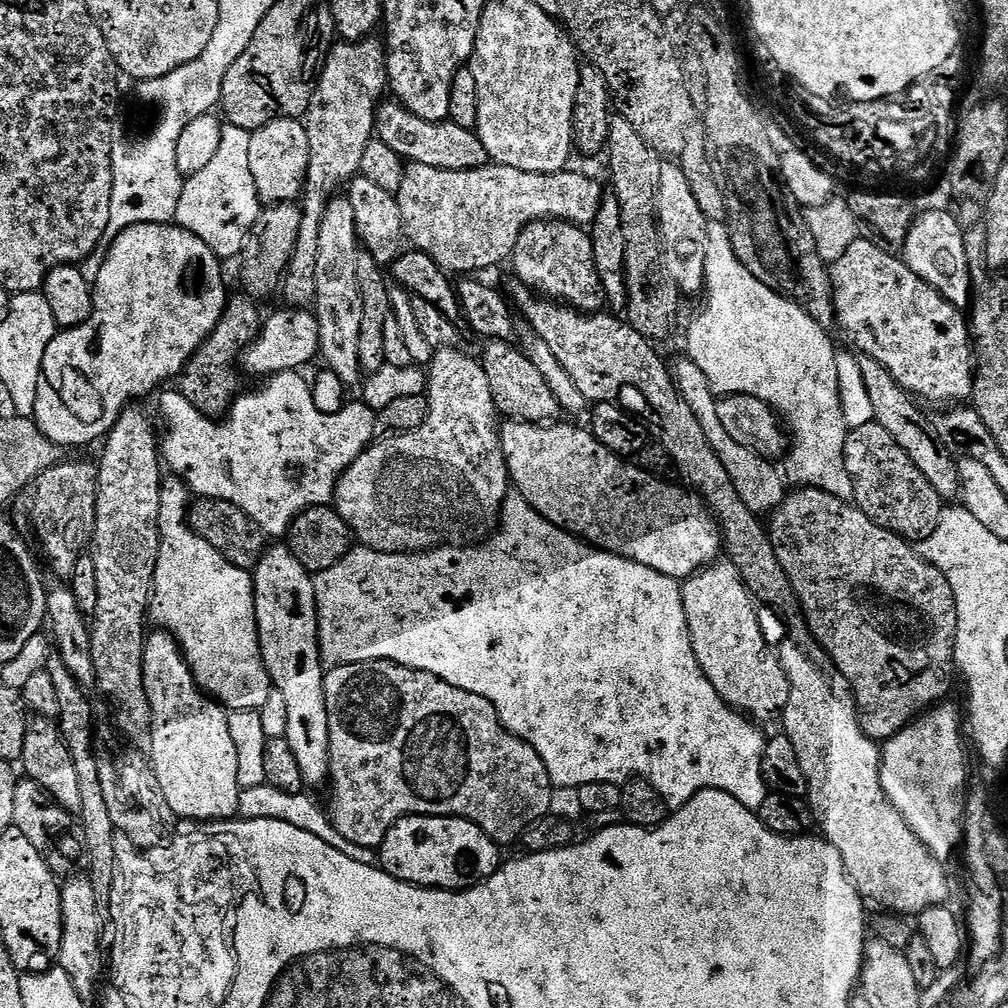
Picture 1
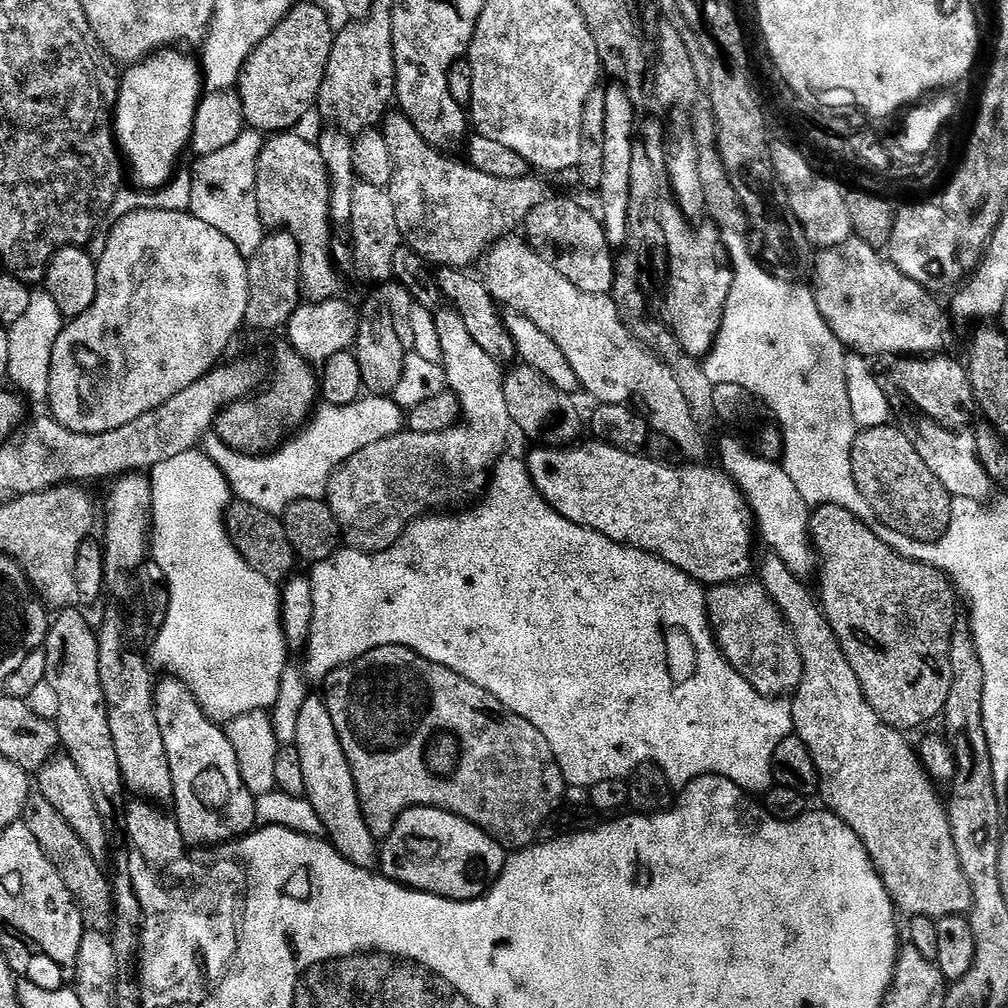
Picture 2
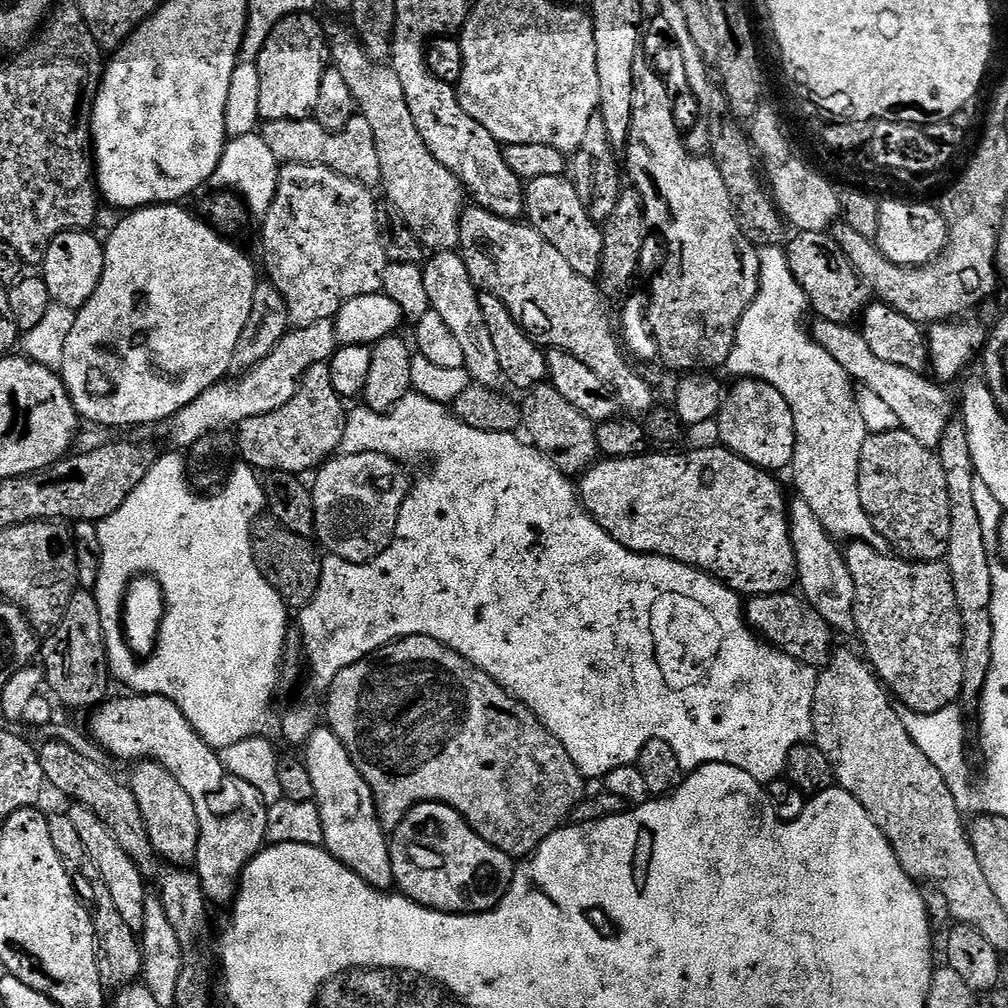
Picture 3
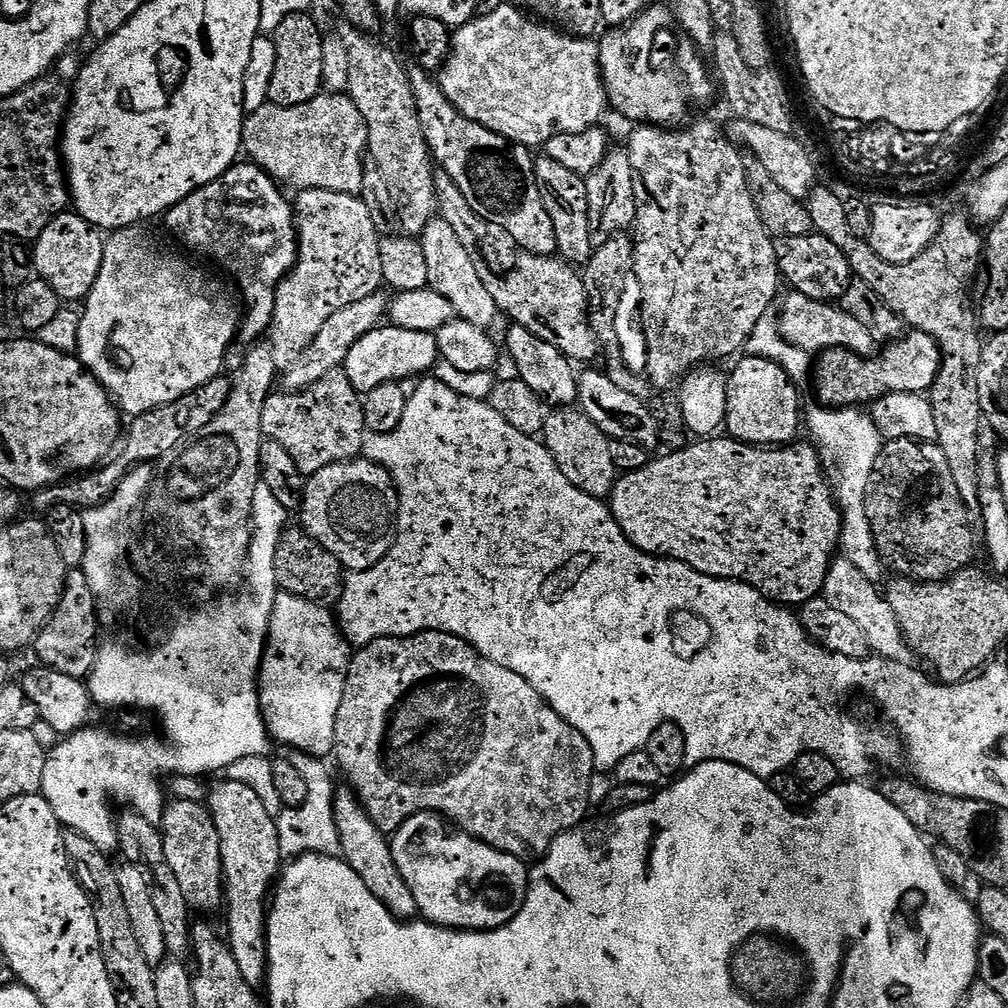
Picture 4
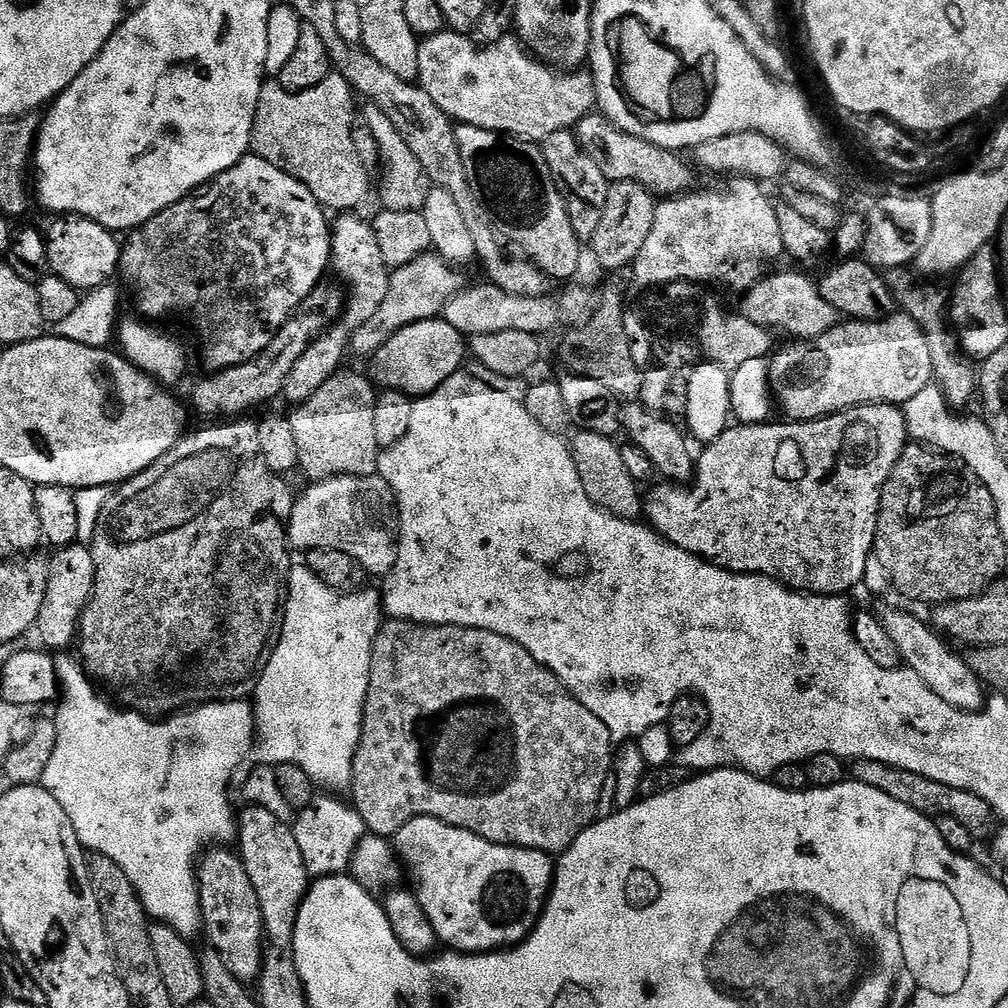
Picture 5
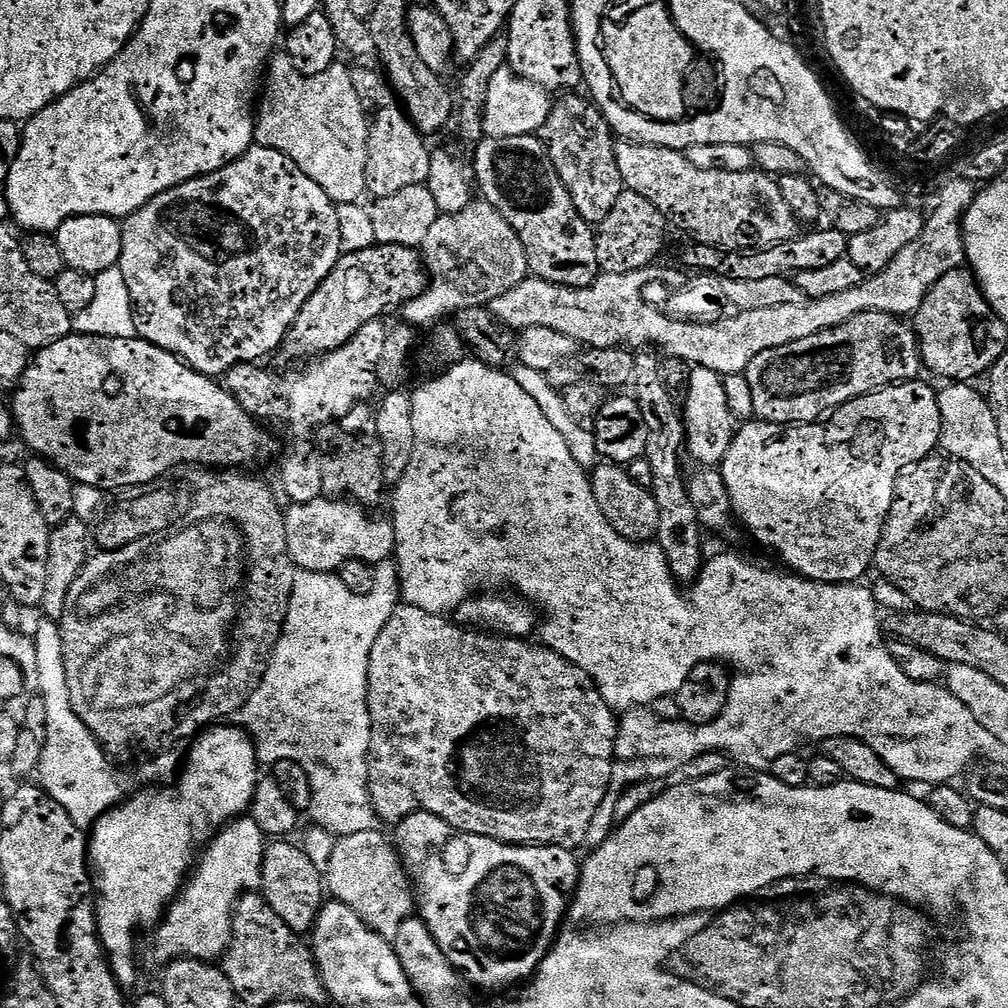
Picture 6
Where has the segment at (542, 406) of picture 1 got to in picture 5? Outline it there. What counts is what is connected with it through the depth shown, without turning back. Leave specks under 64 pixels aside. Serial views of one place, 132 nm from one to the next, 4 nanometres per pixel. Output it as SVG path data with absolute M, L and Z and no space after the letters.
M583 430L577 431L575 434L577 436L570 440L572 457L574 458L574 466L578 470L578 478L582 478L582 490L586 490L590 502L594 502L601 510L609 512L619 520L639 521L642 516L642 492L636 480L630 478L630 474L626 474L626 465L622 463L622 454L620 453L621 445L615 444L617 441L611 436L602 436Z

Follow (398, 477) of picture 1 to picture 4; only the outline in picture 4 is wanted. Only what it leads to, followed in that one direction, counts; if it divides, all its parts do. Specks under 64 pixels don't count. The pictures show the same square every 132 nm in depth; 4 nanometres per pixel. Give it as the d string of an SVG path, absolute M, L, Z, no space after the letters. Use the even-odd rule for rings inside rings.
M439 218L430 221L419 241L426 254L426 266L430 270L428 287L442 294L454 306L459 319L469 320L474 326L485 330L491 329L491 324L498 317L496 303L494 298L490 298L490 290L486 290L482 278L478 278L474 258L470 258L466 246L462 246L458 234L454 234L450 222ZM347 460L307 477L302 528L338 558L348 572L372 568L396 541L396 516L400 499L391 474L373 460Z

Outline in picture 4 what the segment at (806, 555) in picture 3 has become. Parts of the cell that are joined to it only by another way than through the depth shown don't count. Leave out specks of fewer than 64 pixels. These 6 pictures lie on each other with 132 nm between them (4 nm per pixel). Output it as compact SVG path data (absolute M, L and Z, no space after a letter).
M837 558L832 561L832 568L826 576L823 599L829 600L834 606L842 610L866 634L869 649L879 659L894 662L909 663L910 649L902 630L898 626L898 618L890 606L890 602L883 591L880 592L868 581L868 576L852 560Z

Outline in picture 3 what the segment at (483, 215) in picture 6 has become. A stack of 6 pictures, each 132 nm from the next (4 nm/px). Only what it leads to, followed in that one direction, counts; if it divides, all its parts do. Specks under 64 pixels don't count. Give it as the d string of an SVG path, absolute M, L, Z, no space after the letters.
M319 320L305 328L292 328L280 339L278 346L274 346L274 350L270 350L270 354L258 362L258 366L243 373L239 379L228 378L216 384L165 421L167 438L173 447L186 450L203 436L235 429L246 418L258 418L258 414L270 414L286 406L286 402L290 402L290 398L294 398L300 389L310 366L328 362L337 349L336 325L332 320Z

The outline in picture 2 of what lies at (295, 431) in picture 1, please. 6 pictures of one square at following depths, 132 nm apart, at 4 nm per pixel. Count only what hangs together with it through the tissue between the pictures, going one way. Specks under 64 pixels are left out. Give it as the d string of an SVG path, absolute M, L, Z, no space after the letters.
M368 394L350 405L321 407L307 427L294 438L297 440L290 440L271 454L245 456L242 452L230 450L230 446L215 438L207 441L206 451L228 479L228 486L236 500L279 517L299 500L325 499L328 480L341 464L358 454L358 450L366 450L366 446L374 446L374 442L395 436L405 424L405 409L397 406L395 400Z

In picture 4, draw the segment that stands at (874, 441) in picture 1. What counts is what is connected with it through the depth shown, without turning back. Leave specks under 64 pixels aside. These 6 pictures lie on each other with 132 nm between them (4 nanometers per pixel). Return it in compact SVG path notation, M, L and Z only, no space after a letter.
M887 441L862 491L866 518L870 518L870 539L897 577L917 582L947 580L975 561L978 532L968 525L970 510L960 497L954 470L950 470L939 444Z

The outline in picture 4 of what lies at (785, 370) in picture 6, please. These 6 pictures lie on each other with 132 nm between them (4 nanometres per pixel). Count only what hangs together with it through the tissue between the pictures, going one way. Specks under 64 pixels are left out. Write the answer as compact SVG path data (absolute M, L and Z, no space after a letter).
M908 330L885 348L884 356L859 356L845 348L819 353L814 360L817 401L825 408L854 408L871 405L889 392L924 394L934 386L940 370L940 347L930 334Z

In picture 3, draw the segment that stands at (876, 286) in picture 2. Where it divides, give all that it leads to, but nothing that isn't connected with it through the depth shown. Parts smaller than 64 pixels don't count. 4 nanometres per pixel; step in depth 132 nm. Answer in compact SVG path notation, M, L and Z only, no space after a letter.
M796 232L787 241L788 268L808 299L808 307L821 320L851 325L870 303L870 289L842 254L842 246L828 232Z

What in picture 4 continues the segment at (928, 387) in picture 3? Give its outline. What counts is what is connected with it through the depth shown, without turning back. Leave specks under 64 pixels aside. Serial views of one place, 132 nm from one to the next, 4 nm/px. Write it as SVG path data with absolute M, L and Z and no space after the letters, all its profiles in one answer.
M789 291L788 297L778 308L778 323L782 338L790 346L798 346L798 350L806 350L809 354L819 354L831 348L845 348L857 352L859 356L870 356L877 351L878 342L852 315L846 314L832 302L806 298L806 294Z

